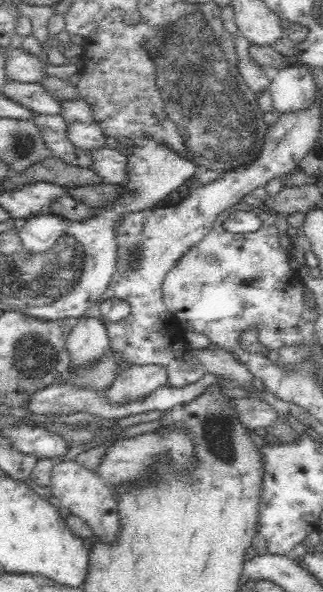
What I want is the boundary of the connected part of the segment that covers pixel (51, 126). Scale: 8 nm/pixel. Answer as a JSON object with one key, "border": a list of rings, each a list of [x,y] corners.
{"border":[[[33,112],[31,122],[41,132],[41,138],[49,151],[52,151],[52,156],[76,167],[91,168],[92,160],[89,153],[78,149],[67,140],[67,122],[63,121],[61,114]]]}

